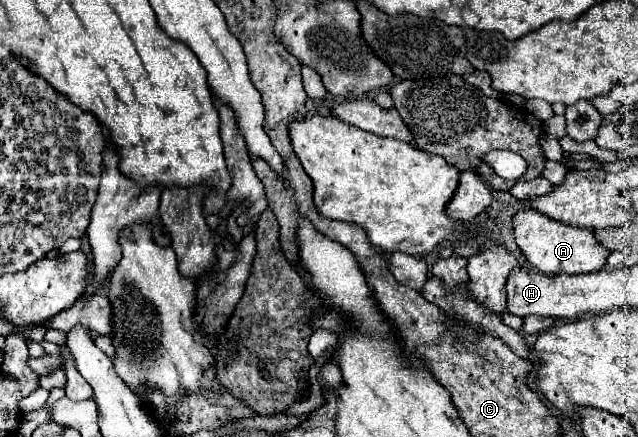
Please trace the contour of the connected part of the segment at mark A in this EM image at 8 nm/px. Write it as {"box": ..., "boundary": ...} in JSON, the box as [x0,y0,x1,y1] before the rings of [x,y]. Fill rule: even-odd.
{"box":[513,209,609,275],"boundary":[[[523,209],[513,217],[515,227],[515,241],[521,253],[541,271],[547,275],[557,273],[589,273],[599,271],[607,263],[609,249],[605,249],[593,235],[591,229],[579,229],[565,225],[561,221],[549,219],[533,209]]]}

